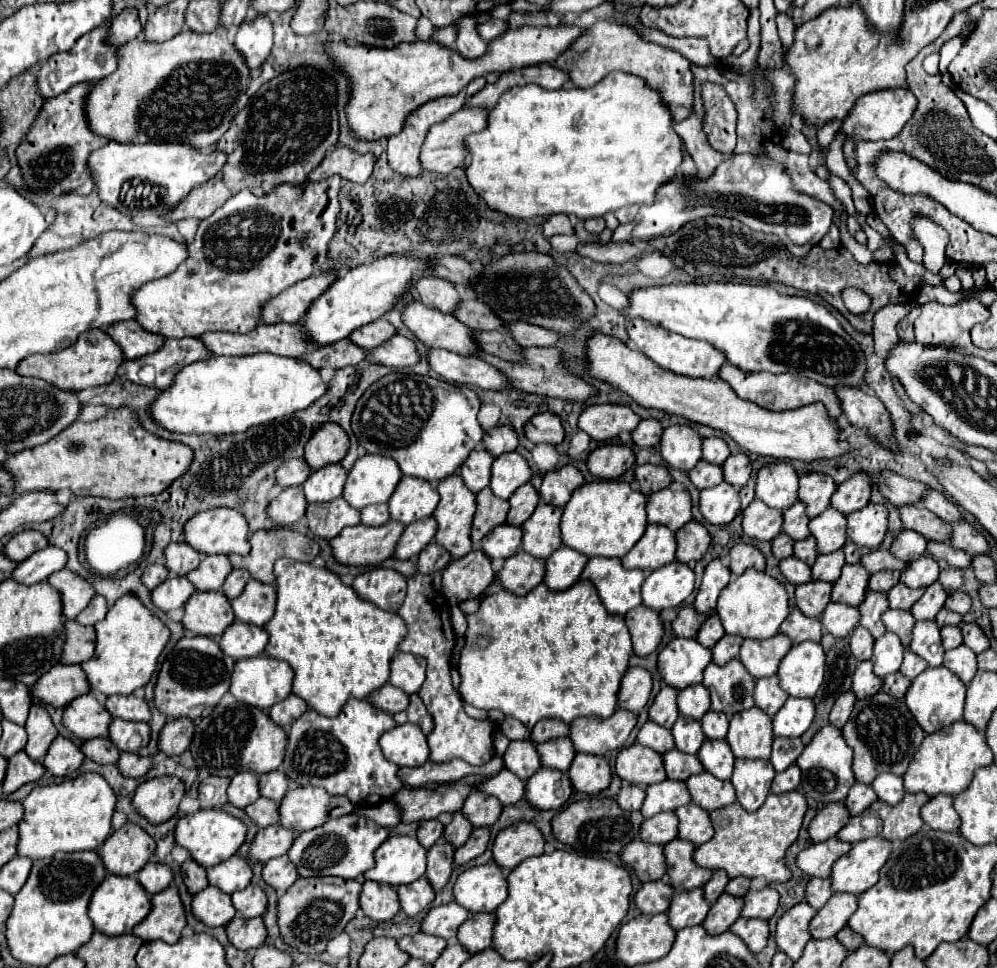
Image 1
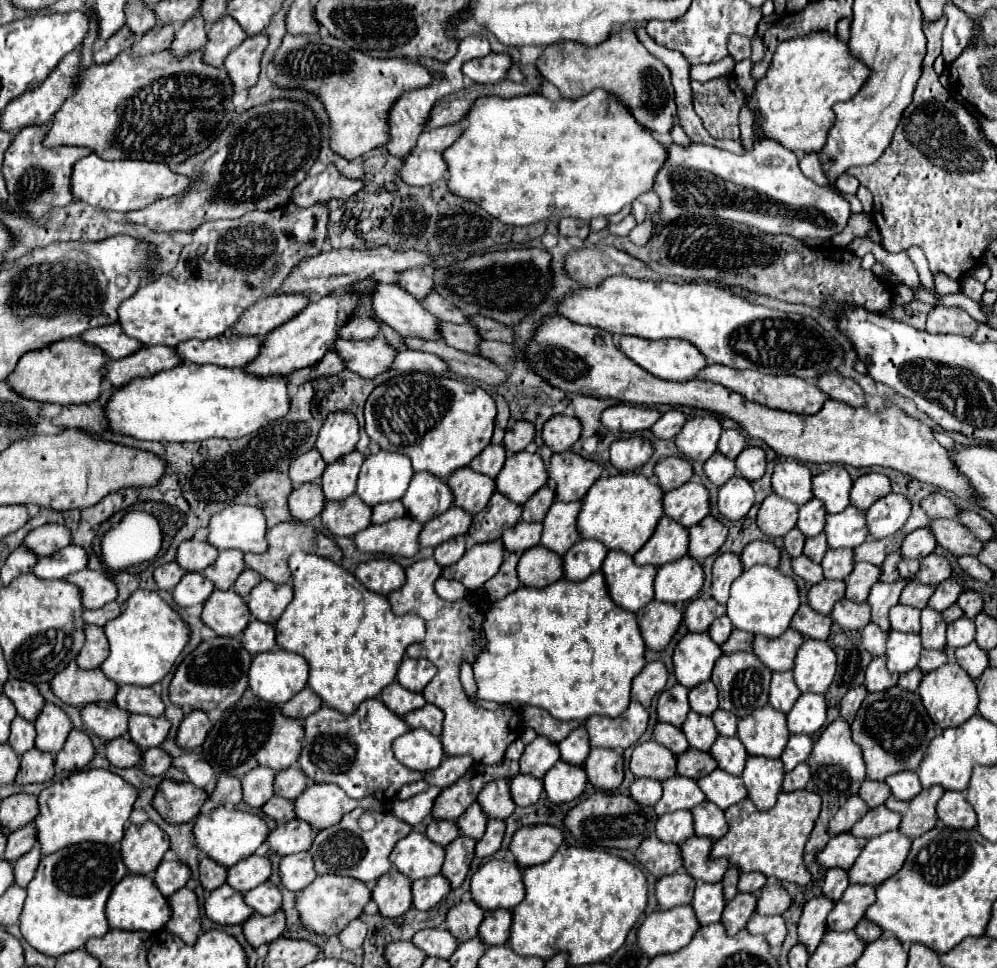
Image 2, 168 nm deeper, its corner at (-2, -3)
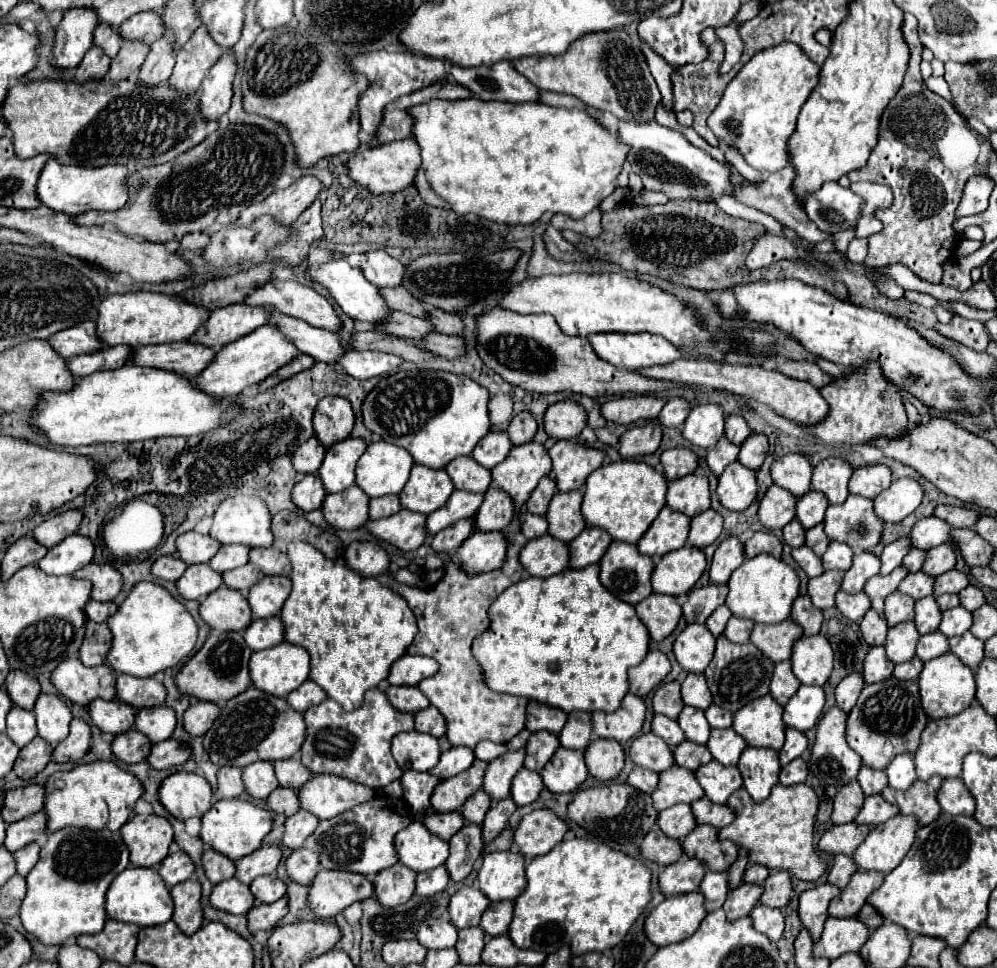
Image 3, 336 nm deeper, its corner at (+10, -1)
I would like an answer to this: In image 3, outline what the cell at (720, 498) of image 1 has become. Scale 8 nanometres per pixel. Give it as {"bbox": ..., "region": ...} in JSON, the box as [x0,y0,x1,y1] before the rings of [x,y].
{"bbox":[716,461,756,511],"region":[[[738,461],[730,463],[718,477],[716,495],[722,507],[730,511],[744,511],[756,499],[756,477],[754,471],[746,469]]]}

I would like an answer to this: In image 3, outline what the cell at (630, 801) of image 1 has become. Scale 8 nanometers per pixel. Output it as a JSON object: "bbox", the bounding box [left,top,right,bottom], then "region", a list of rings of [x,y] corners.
{"bbox":[628,767,658,793],"region":[[[634,767],[634,771],[628,775],[628,785],[644,791],[644,793],[652,793],[658,785],[658,773],[642,769],[642,767]]]}

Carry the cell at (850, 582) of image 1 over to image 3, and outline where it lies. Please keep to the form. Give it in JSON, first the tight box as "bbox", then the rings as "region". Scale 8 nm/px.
{"bbox":[842,551,880,593],"region":[[[858,551],[854,555],[854,561],[852,561],[852,567],[844,573],[844,579],[842,579],[842,591],[844,593],[860,593],[864,583],[878,575],[880,571],[880,559],[876,555],[872,555],[870,551]]]}

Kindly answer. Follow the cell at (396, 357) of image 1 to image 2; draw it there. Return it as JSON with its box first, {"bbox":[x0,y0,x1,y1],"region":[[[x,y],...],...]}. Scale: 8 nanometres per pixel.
{"bbox":[332,335,396,379],"region":[[[382,335],[364,341],[346,341],[338,337],[332,349],[342,357],[346,369],[370,379],[388,371],[388,361],[392,361],[392,353],[396,353]]]}

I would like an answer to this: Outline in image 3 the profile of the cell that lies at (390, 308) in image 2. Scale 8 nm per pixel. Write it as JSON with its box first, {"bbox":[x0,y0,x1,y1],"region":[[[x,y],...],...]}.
{"bbox":[308,259,390,327],"region":[[[338,259],[338,261],[326,263],[326,265],[318,265],[318,267],[310,267],[308,271],[310,271],[310,277],[314,281],[320,281],[322,285],[328,287],[334,301],[342,307],[342,311],[346,315],[350,315],[352,319],[358,319],[358,321],[366,321],[374,327],[376,327],[376,323],[384,323],[390,307],[386,307],[384,299],[380,299],[380,289],[372,287],[372,283],[368,283],[368,279],[364,279],[364,273],[356,267],[350,267],[346,263],[346,259]]]}

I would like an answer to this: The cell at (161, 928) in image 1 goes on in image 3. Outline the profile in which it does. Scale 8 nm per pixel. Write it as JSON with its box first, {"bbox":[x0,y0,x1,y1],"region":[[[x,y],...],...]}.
{"bbox":[170,879,202,935],"region":[[[194,879],[182,881],[170,889],[174,901],[172,921],[180,927],[184,935],[194,935],[202,925],[202,909],[200,909],[200,883]]]}

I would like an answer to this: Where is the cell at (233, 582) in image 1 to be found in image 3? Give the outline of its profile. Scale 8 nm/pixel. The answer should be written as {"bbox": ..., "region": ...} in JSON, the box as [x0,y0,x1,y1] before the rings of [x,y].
{"bbox":[222,563,262,593],"region":[[[246,563],[246,565],[242,565],[242,567],[238,567],[238,569],[232,569],[232,571],[226,571],[226,573],[222,575],[224,583],[226,583],[230,589],[236,589],[236,591],[240,591],[240,593],[248,593],[248,589],[250,589],[260,577],[262,577],[260,569],[254,567],[252,563]]]}

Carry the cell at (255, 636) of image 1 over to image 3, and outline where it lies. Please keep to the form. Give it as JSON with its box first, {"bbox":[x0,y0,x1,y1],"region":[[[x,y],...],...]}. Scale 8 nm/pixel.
{"bbox":[244,617,284,651],"region":[[[278,617],[256,619],[244,629],[244,641],[252,651],[262,651],[284,641],[284,629]]]}

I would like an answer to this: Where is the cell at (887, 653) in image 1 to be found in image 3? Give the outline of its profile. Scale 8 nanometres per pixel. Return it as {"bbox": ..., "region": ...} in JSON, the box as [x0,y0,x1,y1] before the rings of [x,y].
{"bbox":[884,621,920,663],"region":[[[906,621],[906,623],[900,623],[900,625],[892,627],[888,631],[888,637],[886,637],[886,643],[884,643],[888,659],[892,663],[904,663],[904,661],[912,659],[918,637],[920,635],[918,635],[912,621]]]}

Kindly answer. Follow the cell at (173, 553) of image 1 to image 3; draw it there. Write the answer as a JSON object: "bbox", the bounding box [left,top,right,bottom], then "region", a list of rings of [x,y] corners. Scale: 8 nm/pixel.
{"bbox":[176,531,220,565],"region":[[[196,531],[182,533],[176,539],[178,555],[188,565],[192,565],[192,563],[208,563],[216,555],[218,547],[220,547],[220,543],[216,539],[212,539],[210,535],[200,535]]]}

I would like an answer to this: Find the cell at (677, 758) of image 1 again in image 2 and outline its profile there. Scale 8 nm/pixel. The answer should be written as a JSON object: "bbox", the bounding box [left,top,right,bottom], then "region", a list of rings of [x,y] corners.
{"bbox":[678,747,718,779],"region":[[[692,747],[678,755],[678,775],[690,777],[690,779],[700,779],[712,773],[716,767],[718,767],[716,759],[710,753],[704,753]]]}

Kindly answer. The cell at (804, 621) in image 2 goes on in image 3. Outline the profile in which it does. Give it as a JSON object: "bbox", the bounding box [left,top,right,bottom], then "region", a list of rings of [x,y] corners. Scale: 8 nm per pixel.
{"bbox":[790,597,822,635],"region":[[[798,597],[792,605],[790,619],[804,629],[804,635],[818,635],[822,627],[822,611],[812,605],[808,597]]]}

